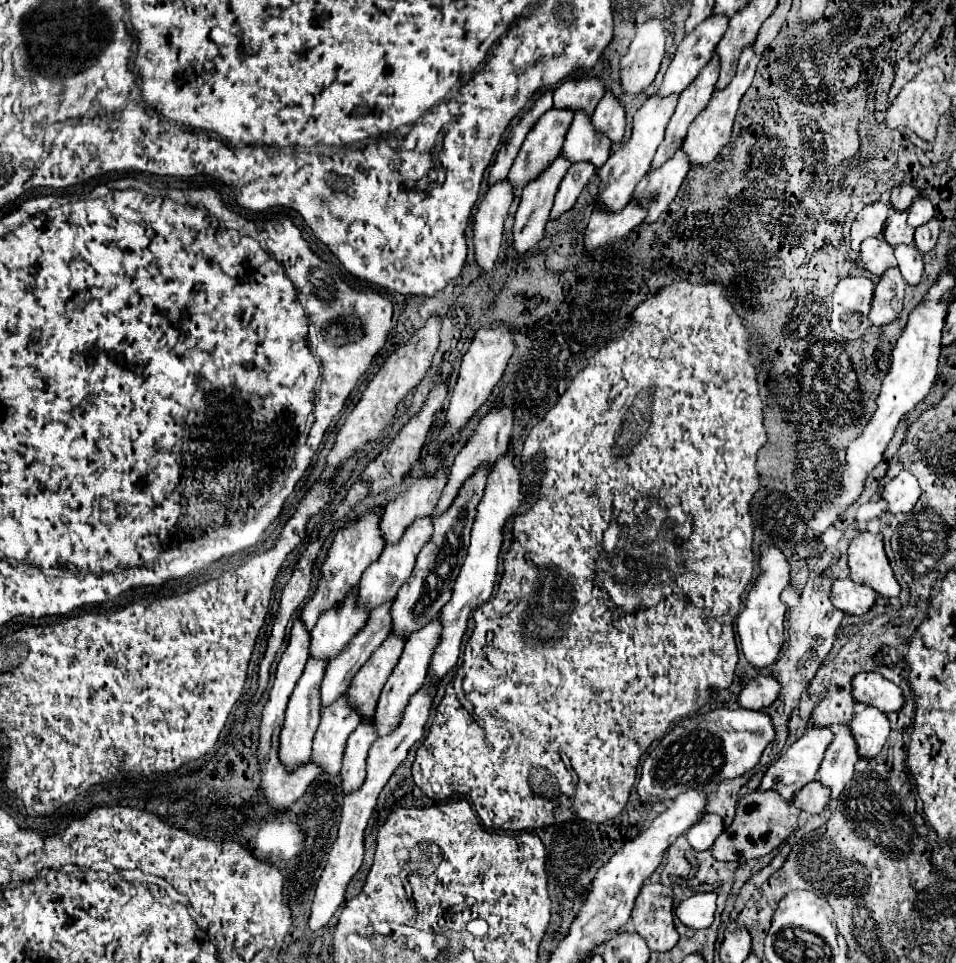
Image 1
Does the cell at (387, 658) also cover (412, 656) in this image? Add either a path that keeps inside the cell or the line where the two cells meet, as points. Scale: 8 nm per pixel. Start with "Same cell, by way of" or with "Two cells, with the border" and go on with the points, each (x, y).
Two cells, with the border (374, 716), (380, 694), (390, 674), (392, 674), (396, 664), (398, 664), (407, 639)

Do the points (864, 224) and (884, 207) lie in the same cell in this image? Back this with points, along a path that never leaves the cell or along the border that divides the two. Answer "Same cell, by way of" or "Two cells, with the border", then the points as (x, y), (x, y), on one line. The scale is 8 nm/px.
Same cell, by way of (873, 215)

